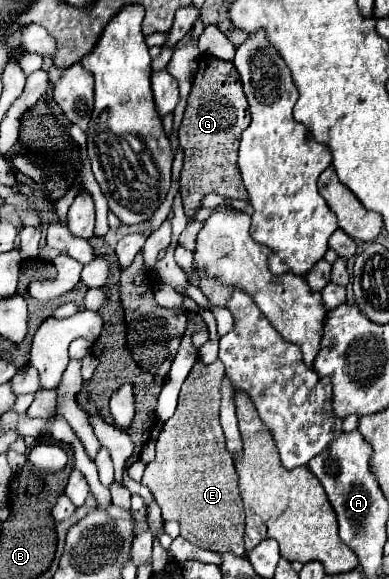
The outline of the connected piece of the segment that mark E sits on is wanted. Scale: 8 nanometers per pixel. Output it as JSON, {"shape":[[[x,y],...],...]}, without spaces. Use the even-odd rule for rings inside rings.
{"shape":[[[219,359],[211,365],[203,365],[201,361],[195,363],[183,383],[175,415],[163,425],[161,435],[155,441],[157,455],[147,465],[141,483],[155,495],[163,517],[179,521],[181,535],[187,541],[207,551],[231,551],[233,555],[243,555],[245,511],[237,487],[237,471],[225,449],[225,435],[219,423],[219,387],[223,373],[223,363]],[[169,461],[195,461],[195,479],[191,479],[191,475],[179,475],[179,471],[177,475],[169,473]],[[179,479],[191,479],[189,487],[185,489]]]}

